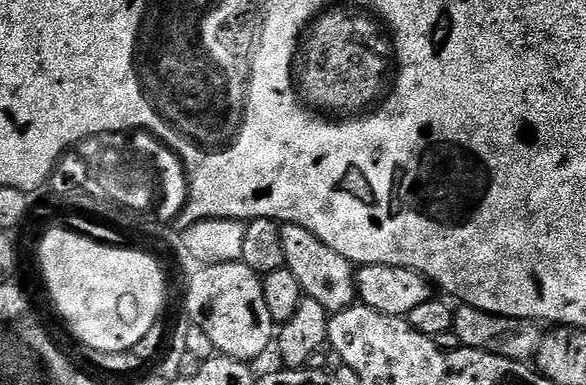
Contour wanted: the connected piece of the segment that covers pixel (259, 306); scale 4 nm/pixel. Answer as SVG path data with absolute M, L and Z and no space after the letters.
M243 262L202 267L196 273L198 275L190 281L189 292L185 295L185 307L193 318L190 320L201 327L203 333L211 339L214 352L227 359L254 361L253 359L259 358L268 347L270 350L275 339L275 324L271 313L267 313L267 301L263 301L262 276L256 275Z

